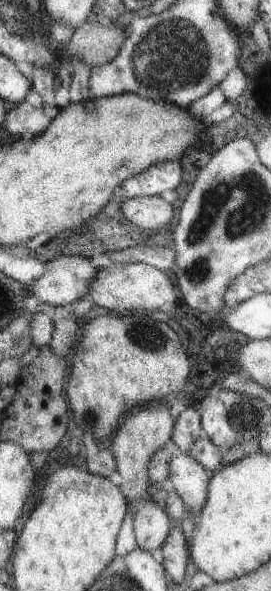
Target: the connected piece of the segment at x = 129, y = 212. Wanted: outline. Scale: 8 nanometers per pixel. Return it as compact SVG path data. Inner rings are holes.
M167 195L123 198L119 209L129 223L144 230L160 230L173 217Z

